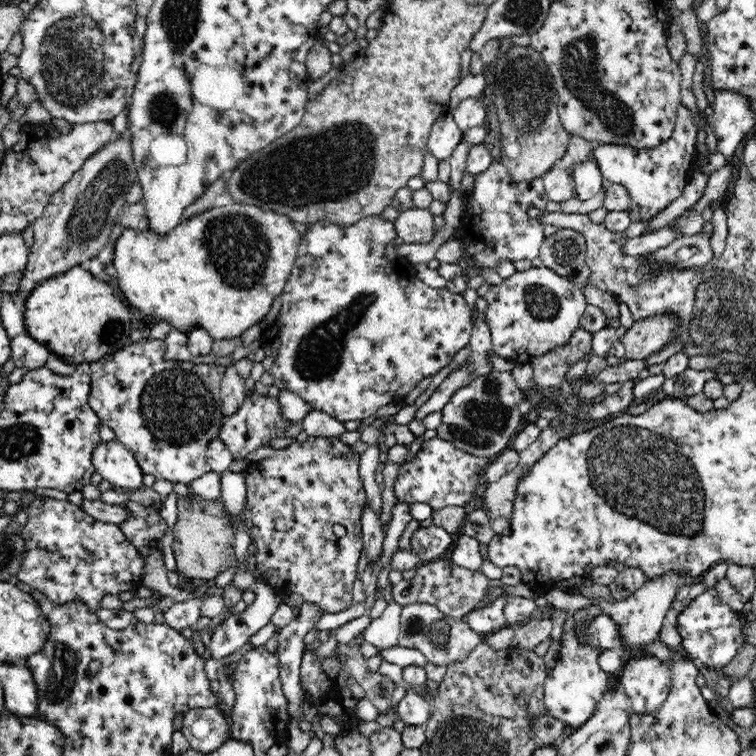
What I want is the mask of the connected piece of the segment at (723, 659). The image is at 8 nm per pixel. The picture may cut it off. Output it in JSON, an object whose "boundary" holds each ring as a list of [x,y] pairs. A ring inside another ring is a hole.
{"boundary":[[[714,587],[707,588],[678,613],[677,630],[682,637],[682,650],[698,668],[714,668],[718,673],[744,646],[741,613],[722,602]]]}

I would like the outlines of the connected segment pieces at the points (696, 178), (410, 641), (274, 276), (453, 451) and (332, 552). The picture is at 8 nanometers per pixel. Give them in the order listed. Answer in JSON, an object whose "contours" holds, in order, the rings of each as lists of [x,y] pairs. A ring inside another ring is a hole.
{"contours":[[[[698,169],[686,183],[682,194],[678,195],[665,209],[652,218],[649,227],[643,233],[658,230],[666,224],[672,223],[684,210],[692,208],[692,205],[703,196],[708,177],[709,175],[705,175]]],[[[408,604],[402,607],[400,618],[400,638],[398,645],[404,649],[414,649],[427,662],[436,666],[448,666],[460,662],[476,648],[485,635],[472,630],[465,617],[450,617],[442,614],[430,604]]],[[[234,203],[213,207],[187,220],[181,220],[170,232],[167,232],[167,235],[158,235],[152,229],[124,229],[120,237],[116,240],[113,251],[114,269],[116,269],[118,286],[130,307],[134,307],[145,315],[166,320],[174,329],[182,331],[186,336],[189,330],[204,328],[208,331],[214,342],[230,338],[239,339],[246,330],[266,318],[272,307],[272,301],[282,294],[286,282],[290,278],[291,271],[294,269],[295,262],[298,258],[300,244],[302,243],[302,235],[296,231],[292,222],[293,220],[290,217],[276,211],[262,210],[260,207],[254,205]]],[[[433,437],[423,441],[415,458],[400,465],[394,483],[394,494],[399,502],[410,505],[424,502],[434,511],[445,506],[464,507],[472,500],[472,494],[480,484],[480,470],[486,468],[488,462],[488,459],[459,449],[446,439]]],[[[340,435],[330,437],[313,437],[309,436],[305,442],[296,441],[282,449],[278,449],[270,458],[262,459],[248,463],[245,470],[243,470],[246,479],[246,510],[242,514],[249,531],[249,536],[256,545],[256,560],[257,568],[260,569],[262,580],[268,585],[272,586],[274,590],[282,596],[288,595],[291,592],[300,594],[305,602],[314,603],[324,609],[326,613],[337,613],[346,610],[354,604],[352,600],[352,584],[356,580],[356,566],[358,566],[358,559],[363,550],[363,535],[362,535],[362,520],[361,514],[363,508],[367,504],[367,496],[360,481],[359,475],[359,460],[361,455],[354,453],[350,445],[345,444],[340,439]],[[339,524],[346,529],[346,536],[338,537],[333,532],[333,526]]]]}

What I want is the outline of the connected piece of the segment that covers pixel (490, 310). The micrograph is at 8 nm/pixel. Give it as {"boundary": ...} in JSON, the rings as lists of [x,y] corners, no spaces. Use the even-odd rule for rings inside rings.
{"boundary":[[[545,267],[516,271],[502,283],[492,284],[485,299],[488,302],[485,317],[493,351],[518,365],[530,363],[532,358],[565,345],[579,327],[587,307],[581,286]]]}

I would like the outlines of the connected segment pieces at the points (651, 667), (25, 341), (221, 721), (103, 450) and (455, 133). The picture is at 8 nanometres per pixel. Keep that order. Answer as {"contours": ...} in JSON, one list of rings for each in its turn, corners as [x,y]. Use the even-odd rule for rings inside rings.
{"contours":[[[[626,657],[626,662],[622,671],[615,677],[614,681],[622,685],[630,699],[630,708],[634,713],[653,713],[666,700],[667,694],[671,689],[672,669],[668,663],[662,663],[656,657],[649,659]]],[[[28,334],[15,336],[10,340],[10,346],[15,366],[26,371],[44,367],[51,353],[42,343]]],[[[217,707],[190,709],[183,713],[184,727],[181,732],[188,740],[190,749],[206,755],[215,752],[226,740],[231,739],[231,730],[226,719],[224,712]]],[[[118,439],[101,440],[93,448],[92,456],[95,472],[112,486],[133,489],[143,484],[143,472],[136,457]]],[[[444,112],[432,125],[426,151],[430,151],[438,160],[448,160],[462,137],[463,132],[454,121],[452,112]]]]}

